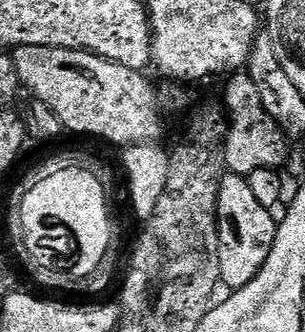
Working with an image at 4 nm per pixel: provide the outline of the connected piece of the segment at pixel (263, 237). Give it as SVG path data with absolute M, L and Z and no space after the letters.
M234 174L224 175L219 182L219 279L227 290L244 288L257 278L269 250L273 250L275 235L279 229L272 209L261 206L249 190L247 179Z

